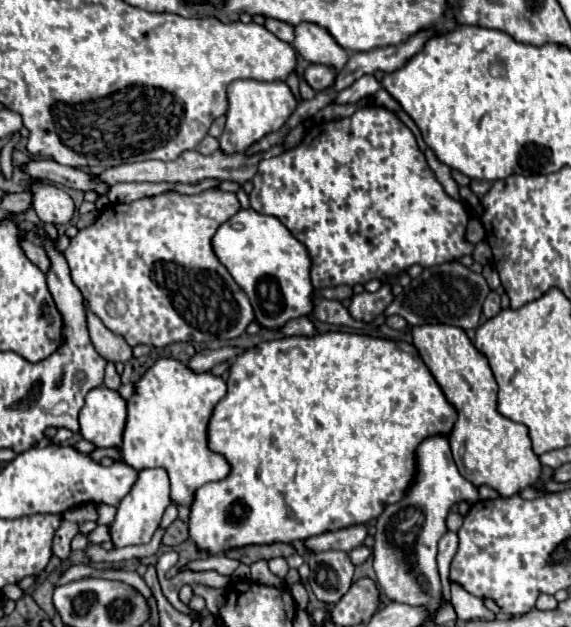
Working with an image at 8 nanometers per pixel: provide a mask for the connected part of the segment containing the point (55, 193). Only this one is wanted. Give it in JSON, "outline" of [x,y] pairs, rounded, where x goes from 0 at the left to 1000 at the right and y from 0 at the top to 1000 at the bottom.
{"outline":[[[60,293],[53,306],[60,309],[56,332],[77,357],[119,357],[126,351],[133,329],[112,303],[98,297]]]}

